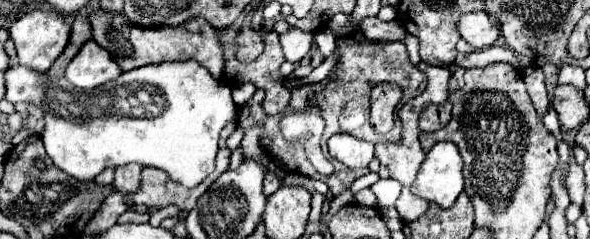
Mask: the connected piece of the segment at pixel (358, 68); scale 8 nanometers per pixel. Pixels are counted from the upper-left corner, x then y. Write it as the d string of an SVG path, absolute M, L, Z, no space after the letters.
M360 29L338 37L338 51L340 51L340 59L336 63L336 67L330 71L330 77L326 77L320 83L312 83L312 85L302 85L296 91L290 93L290 111L296 109L304 109L308 105L318 105L322 111L322 117L326 121L326 129L324 129L324 137L332 137L334 133L348 133L372 143L382 141L398 141L400 139L400 131L402 127L394 127L388 135L378 135L368 119L368 97L370 97L370 89L380 83L380 81L398 81L398 85L404 89L404 95L408 99L420 95L426 89L426 75L422 71L418 71L416 65L410 63L406 47L402 41L372 41L368 37L364 37L364 33Z

